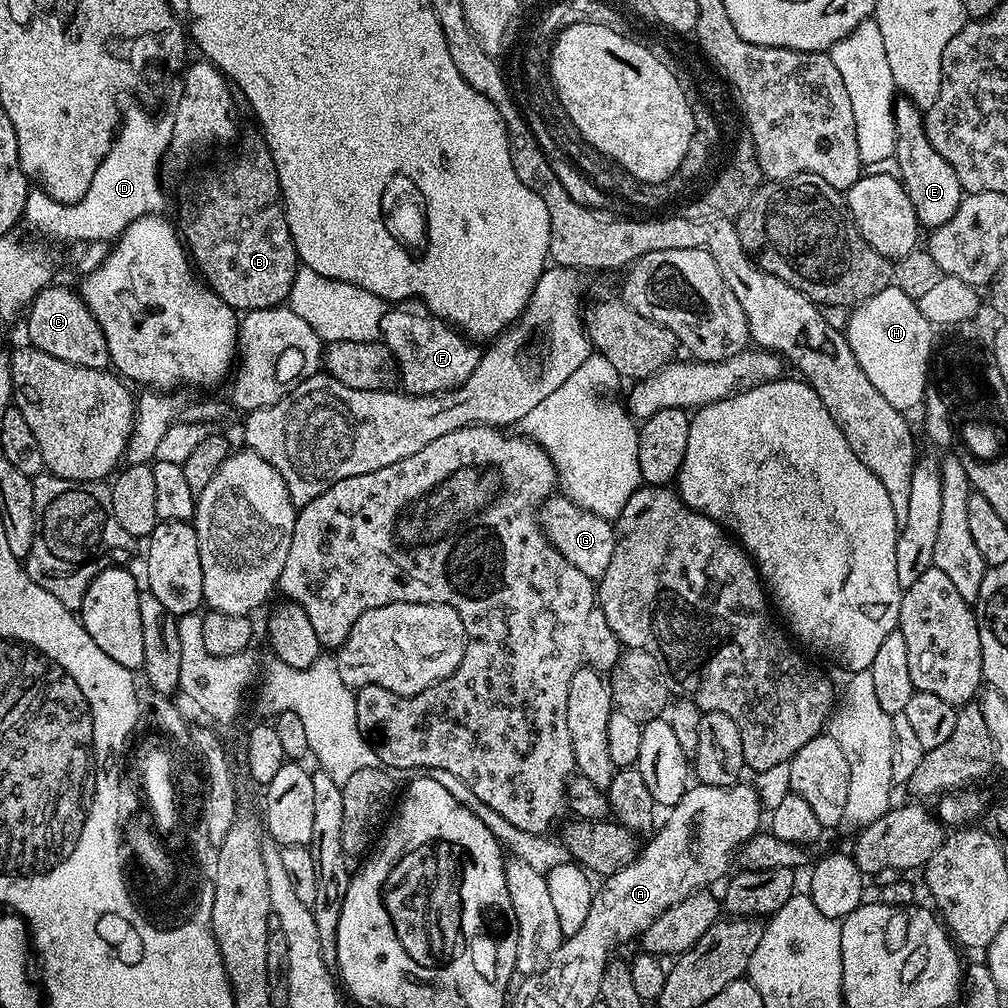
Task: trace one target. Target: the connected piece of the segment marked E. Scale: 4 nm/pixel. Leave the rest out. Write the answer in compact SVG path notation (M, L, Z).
M897 99L892 106L894 114L894 130L896 131L896 154L894 164L900 167L898 179L903 184L910 198L910 206L914 206L916 220L925 229L933 230L943 223L948 223L958 210L962 189L958 174L954 174L954 166L930 146L930 138L924 133L924 112L912 100Z

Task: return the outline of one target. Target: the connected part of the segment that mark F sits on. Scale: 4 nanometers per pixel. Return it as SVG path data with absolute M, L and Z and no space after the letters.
M404 306L393 308L396 308L393 312L385 311L380 323L382 343L391 350L400 367L402 388L407 395L434 396L437 392L449 392L474 374L482 352L463 332L423 311L407 312Z

